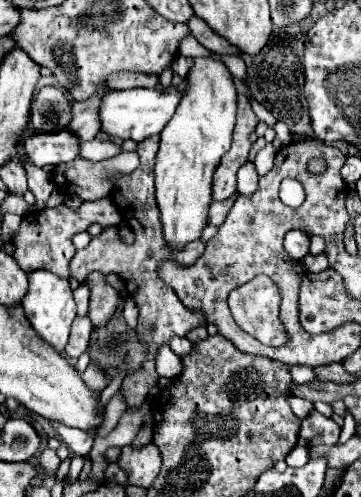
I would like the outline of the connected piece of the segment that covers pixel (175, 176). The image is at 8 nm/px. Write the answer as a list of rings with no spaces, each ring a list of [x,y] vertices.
[[[192,58],[190,72],[186,76],[184,98],[176,108],[176,114],[170,118],[168,126],[160,132],[160,150],[156,156],[156,200],[160,206],[160,218],[164,224],[166,242],[172,248],[182,248],[192,240],[200,238],[202,228],[208,224],[208,204],[212,202],[212,174],[220,162],[220,158],[228,152],[232,142],[232,130],[236,122],[236,86],[224,62],[216,58]]]

